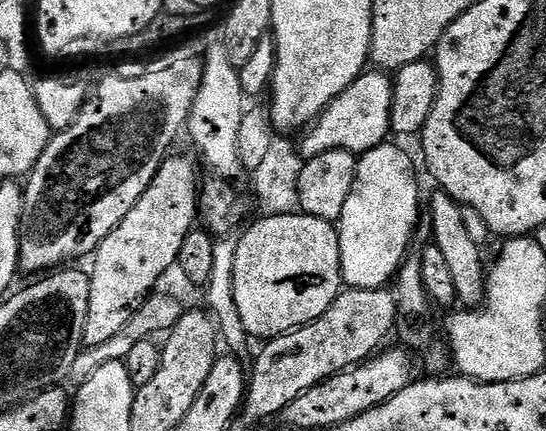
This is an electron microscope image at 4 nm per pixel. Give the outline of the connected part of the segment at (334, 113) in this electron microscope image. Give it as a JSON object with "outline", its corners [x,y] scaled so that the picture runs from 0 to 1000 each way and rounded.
{"outline":[[[689,158],[659,172],[592,262],[557,304],[559,323],[548,329],[553,369],[575,367],[606,348],[639,348],[650,360],[670,357],[679,343],[700,336],[714,318],[716,232],[720,183]]]}

